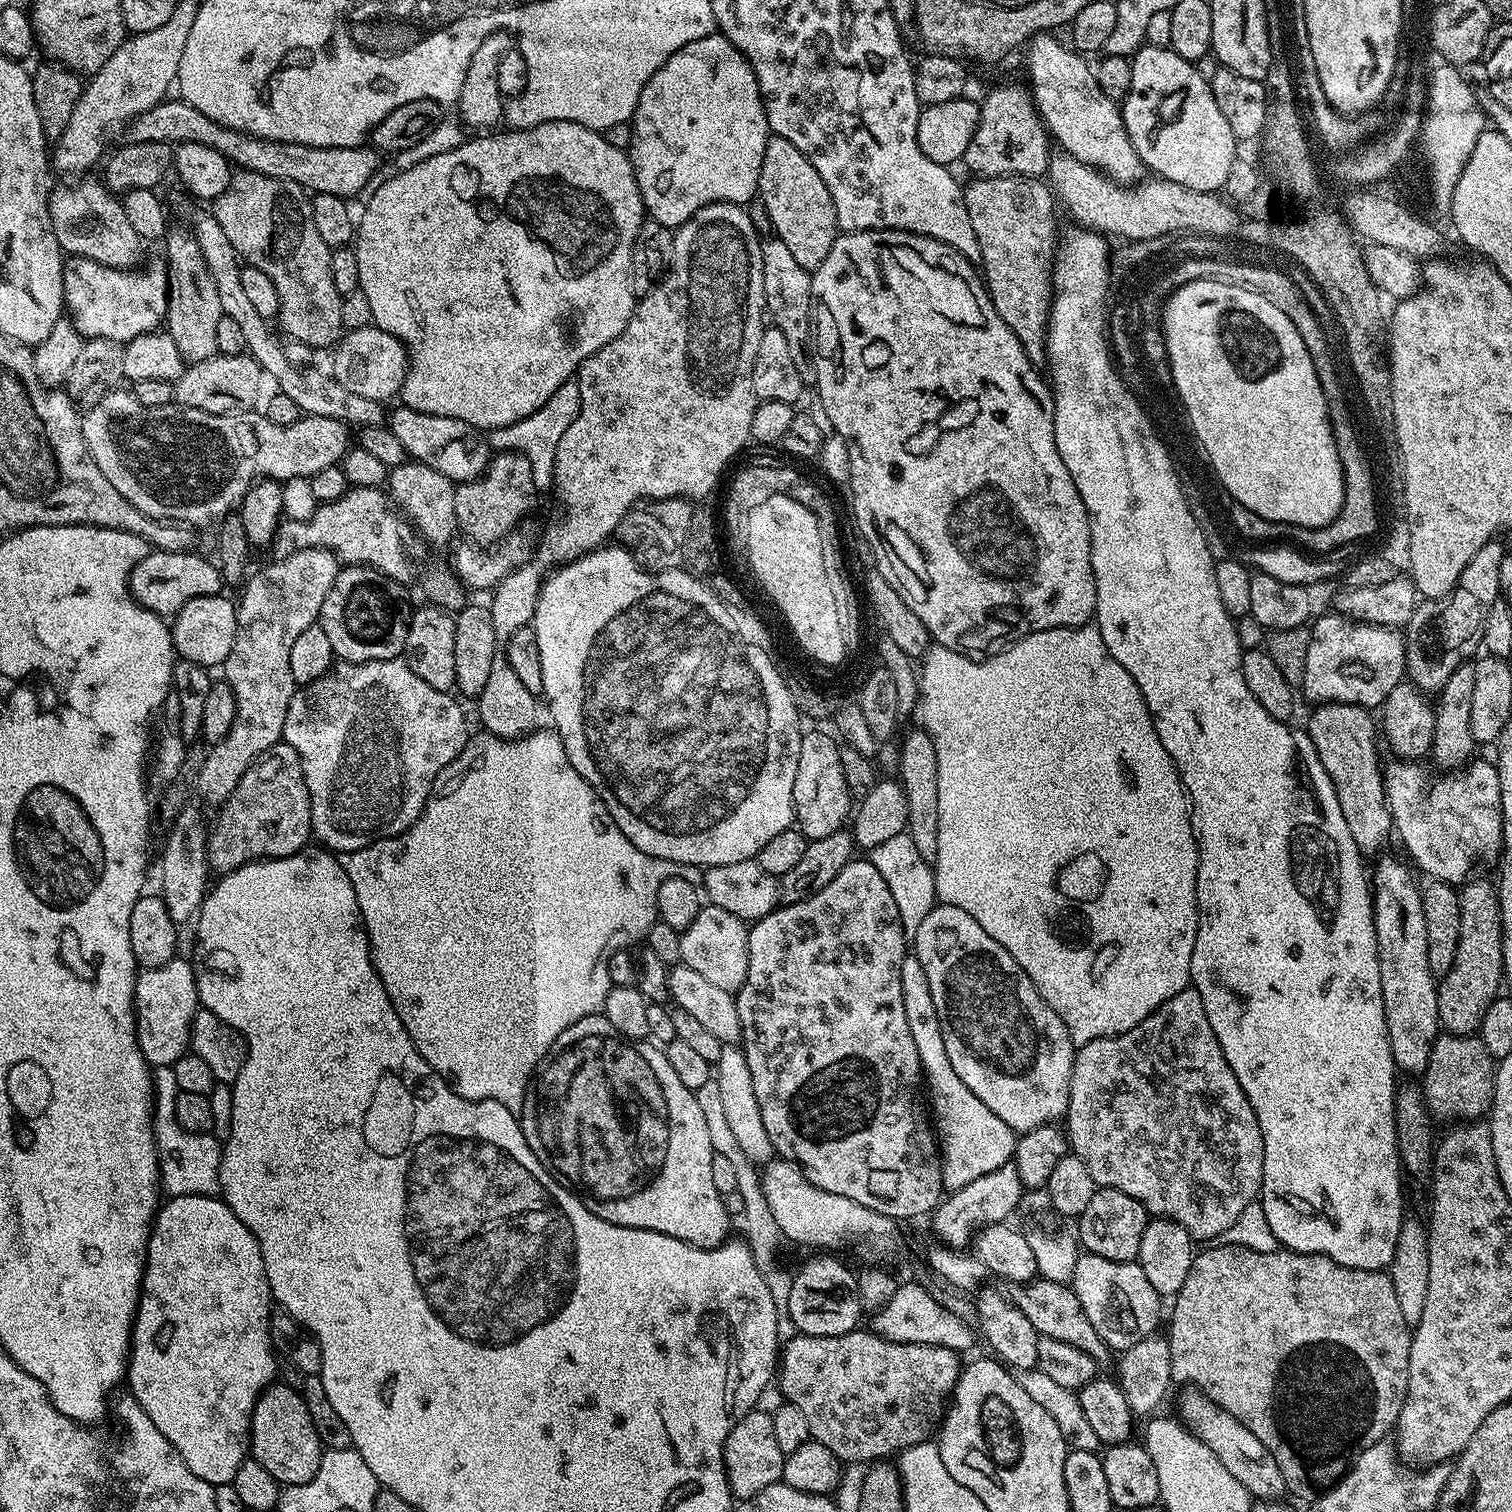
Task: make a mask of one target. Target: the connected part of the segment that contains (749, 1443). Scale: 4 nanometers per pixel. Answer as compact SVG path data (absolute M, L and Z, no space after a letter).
M753 1410L745 1412L735 1426L728 1429L728 1437L722 1445L722 1472L728 1478L729 1493L737 1501L750 1498L766 1486L781 1483L784 1479L785 1452L778 1450L778 1441L774 1438L774 1422L767 1411Z

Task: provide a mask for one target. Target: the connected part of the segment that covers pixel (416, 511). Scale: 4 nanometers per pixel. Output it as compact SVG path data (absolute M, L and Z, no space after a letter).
M405 462L391 469L386 481L386 491L397 509L410 521L413 529L420 532L432 544L444 544L452 535L457 535L458 525L454 514L454 494L456 484L446 478L446 474L438 474L425 464Z

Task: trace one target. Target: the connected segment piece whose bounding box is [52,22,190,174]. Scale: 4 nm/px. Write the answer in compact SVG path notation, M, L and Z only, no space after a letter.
M166 22L166 26L158 26L158 30L149 32L137 32L125 39L124 45L110 57L106 63L93 73L91 80L83 87L81 97L76 101L72 116L64 132L55 141L52 150L52 164L68 174L76 174L90 169L100 158L106 142L110 138L110 132L116 132L132 123L136 117L141 116L146 110L159 104L169 95L168 87L173 87L176 80L176 71L182 62L182 50L186 50L186 38L190 38L190 26L182 26L176 30L178 24Z

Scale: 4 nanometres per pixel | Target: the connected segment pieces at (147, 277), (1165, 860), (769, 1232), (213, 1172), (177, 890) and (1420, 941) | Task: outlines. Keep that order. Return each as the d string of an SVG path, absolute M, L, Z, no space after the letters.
M90 257L65 259L64 306L81 336L127 342L161 327L168 314L168 269L163 263L146 264L139 270L125 270L99 264Z
M1089 622L1078 628L1051 628L1042 630L1044 636L1044 672L1036 672L1032 668L1032 639L1023 636L1021 640L1013 640L1006 648L989 655L987 658L973 658L971 655L955 652L953 648L942 648L939 646L929 647L922 657L922 663L918 668L918 683L920 686L920 702L918 705L918 716L921 716L922 727L930 734L934 742L934 754L936 755L936 770L938 774L938 854L934 861L936 873L936 898L939 903L949 904L958 910L966 910L998 946L1002 946L1018 962L1018 966L1030 978L1030 982L1038 990L1038 994L1066 1022L1066 1030L1070 1034L1072 1043L1079 1046L1086 1042L1094 1042L1103 1036L1117 1036L1142 1022L1147 1016L1160 1005L1164 1004L1174 994L1178 994L1189 987L1192 971L1190 970L1190 958L1194 954L1194 942L1196 932L1200 928L1200 914L1196 907L1196 875L1200 865L1200 851L1196 849L1196 836L1192 833L1192 813L1187 792L1184 791L1184 783L1176 772L1176 763L1170 758L1170 754L1162 746L1162 742L1156 733L1156 727L1152 721L1152 715L1148 712L1146 702L1142 698L1139 686L1126 674L1126 670L1106 650L1106 642L1102 642L1102 634L1095 623Z
M715 1078L708 1080L705 1086L695 1089L696 1101L705 1115L706 1128L709 1131L710 1144L715 1155L722 1156L730 1160L734 1170L737 1173L736 1192L742 1202L742 1214L744 1222L742 1224L743 1239L746 1241L748 1248L751 1250L755 1267L761 1270L763 1281L766 1282L766 1288L771 1298L774 1299L776 1310L776 1334L777 1339L782 1342L791 1340L796 1334L793 1326L793 1320L789 1318L790 1291L793 1286L793 1273L786 1271L776 1264L776 1254L782 1237L778 1224L774 1219L774 1214L767 1205L766 1196L762 1192L760 1175L757 1167L751 1160L748 1160L742 1151L742 1146L735 1139L731 1132L731 1127L727 1123L726 1114L723 1113L722 1097L719 1096L718 1082Z
M157 1068L152 1072L152 1136L156 1139L156 1157L160 1163L160 1182L163 1191L173 1196L216 1196L220 1191L221 1141L211 1134L194 1134L178 1126L174 1102L181 1092L174 1082L172 1068Z
M307 548L292 556L283 557L279 562L272 562L269 568L261 572L254 571L247 577L243 585L240 600L236 604L236 641L232 653L224 660L224 680L234 690L236 699L236 717L230 734L221 744L211 745L207 749L206 764L198 775L197 784L192 788L184 808L171 821L172 833L164 844L164 869L160 872L160 888L166 910L170 910L170 918L178 926L191 921L200 911L206 893L210 888L210 869L208 867L208 833L216 823L220 808L230 798L234 786L246 774L250 765L260 759L260 755L270 750L275 744L281 743L286 726L286 710L290 710L290 698L298 685L290 672L290 650L294 642L307 627L315 625L320 618L322 602L334 586L334 578L338 571L338 561L325 548Z
M1381 855L1376 869L1370 872L1372 894L1372 914L1376 918L1376 945L1380 959L1380 981L1382 982L1382 1002L1384 1017L1388 1027L1388 1041L1392 1057L1401 1073L1422 1074L1430 1062L1430 1050L1437 1036L1441 1035L1440 1015L1438 1014L1437 977L1432 975L1430 962L1426 962L1428 943L1426 942L1426 914L1422 906L1422 888L1412 877L1413 869L1403 859Z

